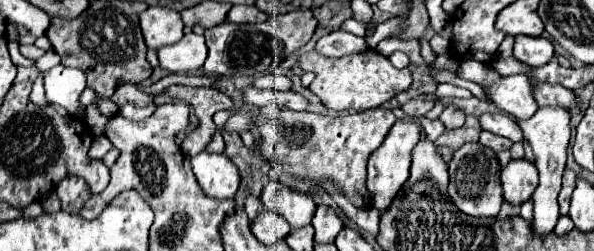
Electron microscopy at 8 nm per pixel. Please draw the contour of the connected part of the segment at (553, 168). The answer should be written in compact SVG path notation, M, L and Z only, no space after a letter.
M543 107L537 109L537 113L527 119L519 121L519 127L529 141L533 153L535 153L535 165L539 169L539 187L533 193L533 203L535 203L535 221L533 221L533 231L537 235L547 235L553 231L559 219L559 207L557 207L557 195L561 189L561 177L565 169L565 159L567 159L567 145L569 145L569 111L563 107Z

